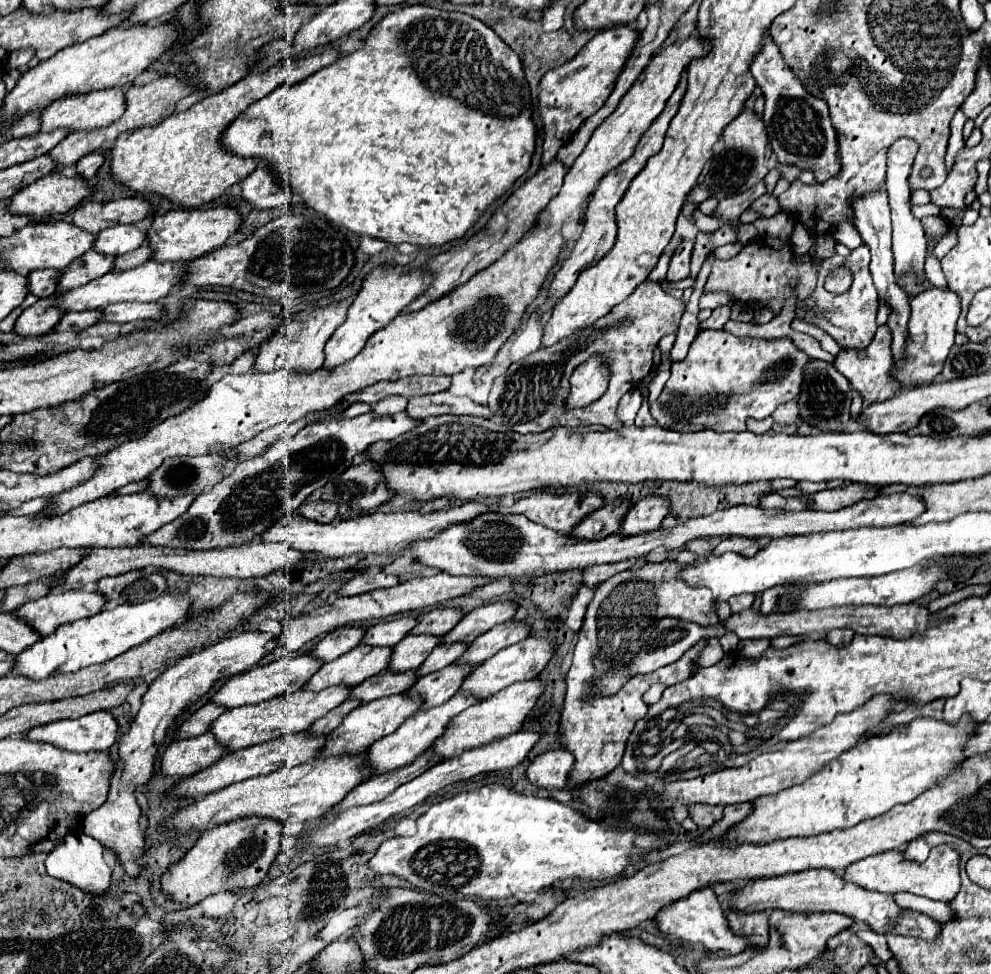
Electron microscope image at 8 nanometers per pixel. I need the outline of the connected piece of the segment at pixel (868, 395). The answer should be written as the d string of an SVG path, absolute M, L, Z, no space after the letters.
M887 324L879 326L873 342L865 348L865 350L841 350L841 354L835 358L833 364L851 384L853 390L857 390L865 402L873 404L873 402L883 402L885 398L891 398L893 394L897 394L901 390L901 386L897 382L893 382L893 378L889 378L889 370L893 366L893 354L891 354L891 330Z

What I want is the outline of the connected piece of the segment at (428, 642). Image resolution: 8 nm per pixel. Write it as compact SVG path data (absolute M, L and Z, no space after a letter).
M409 634L395 648L391 658L391 670L411 670L419 668L421 662L441 644L441 636L433 634Z

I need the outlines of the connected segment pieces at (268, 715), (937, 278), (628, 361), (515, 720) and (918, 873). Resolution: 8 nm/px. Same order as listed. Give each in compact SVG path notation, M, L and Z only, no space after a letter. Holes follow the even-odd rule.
M329 686L321 692L311 692L311 690L299 690L293 694L285 694L285 696L275 696L271 700L259 702L259 704L251 704L251 706L239 706L239 708L231 708L225 714L221 714L213 726L211 732L215 734L215 738L219 742L223 742L223 746L227 746L231 752L239 750L239 748L247 748L253 744L261 744L261 742L269 742L277 736L285 736L285 734L297 734L303 730L309 730L309 726L323 718L329 710L337 708L339 704L343 704L351 694L351 686Z
M932 245L927 248L927 258L925 258L925 278L927 278L933 286L937 286L937 288L941 288L941 290L949 290L947 280L945 280L945 274L943 274L941 264L939 264L939 258L933 254Z
M643 282L637 290L621 304L617 304L609 314L601 316L593 324L577 330L575 334L559 340L553 346L541 346L527 358L509 366L509 370L495 378L489 408L497 418L501 418L513 432L519 434L539 434L555 426L605 426L621 428L617 418L617 404L621 396L637 386L653 366L655 344L671 332L677 332L679 318L685 304L661 290L659 282ZM593 354L609 356L611 382L607 394L583 410L565 410L565 398L569 394L569 378L579 362L585 362ZM591 410L591 412L589 412Z
M539 678L517 682L505 690L499 690L491 698L485 698L479 704L463 710L453 720L453 724L445 730L445 734L433 742L431 748L435 750L435 754L439 754L445 760L445 758L455 758L463 750L471 750L473 746L481 746L485 742L491 742L493 738L505 738L505 736L521 730L525 716L537 704L537 698L543 694L543 690L545 690L545 684Z
M937 846L931 850L929 858L925 862L909 862L903 852L899 850L889 850L889 852L881 852L869 858L863 858L859 862L853 862L853 866L849 866L845 870L845 880L847 882L855 882L859 886L865 886L867 890L875 890L875 892L887 892L887 894L895 894L895 892L911 892L917 896L925 896L931 900L939 900L939 902L951 902L961 886L961 878L959 878L959 854L955 854L955 850L951 850L949 846Z

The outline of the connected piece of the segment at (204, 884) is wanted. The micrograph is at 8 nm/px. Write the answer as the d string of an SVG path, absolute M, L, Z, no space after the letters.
M249 816L205 830L185 858L163 874L163 890L179 904L193 906L203 898L223 890L243 890L261 884L279 852L283 828L283 822L273 818Z

